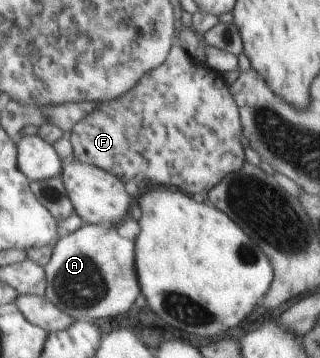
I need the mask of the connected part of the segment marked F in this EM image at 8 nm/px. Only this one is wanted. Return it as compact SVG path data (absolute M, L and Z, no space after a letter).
M173 43L167 59L157 69L142 76L133 89L114 100L97 102L100 105L97 111L72 127L69 136L74 151L73 158L96 165L118 177L133 197L141 197L157 185L177 187L191 197L201 193L199 199L203 199L205 191L208 192L228 173L240 170L246 162L244 146L239 140L243 133L238 107L223 76L205 65L195 65L195 91L197 93L193 97L193 65L189 61L189 54L180 45Z

